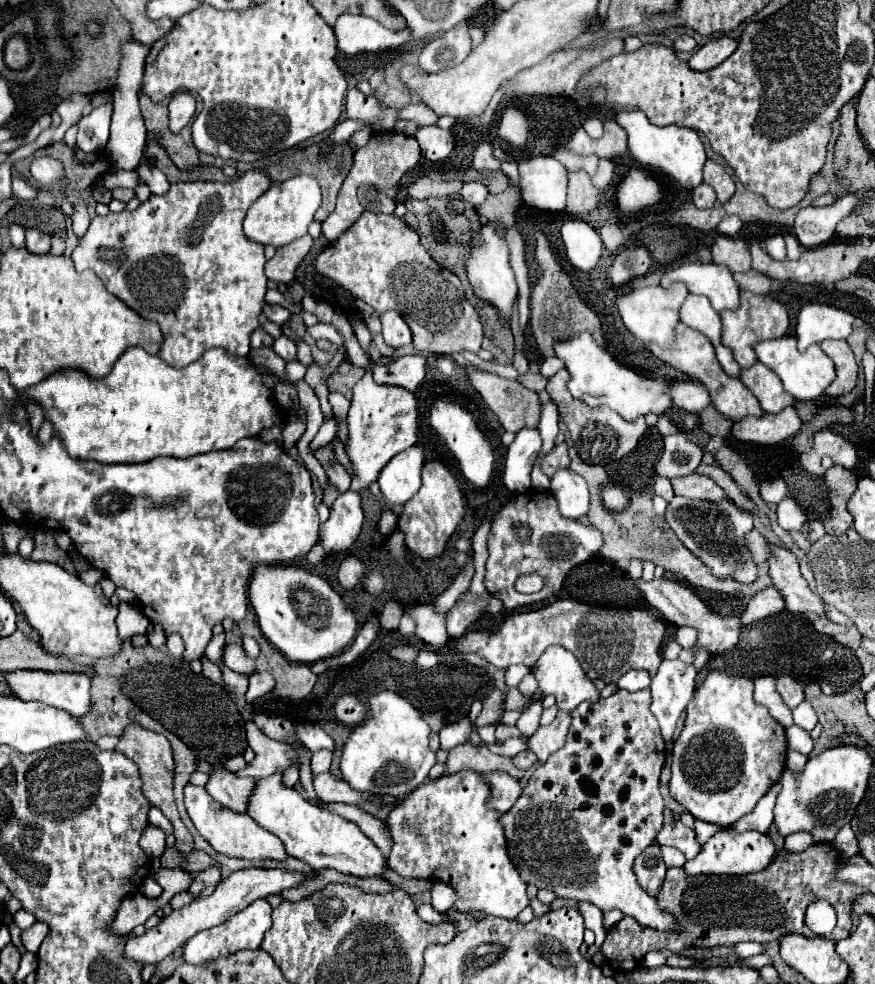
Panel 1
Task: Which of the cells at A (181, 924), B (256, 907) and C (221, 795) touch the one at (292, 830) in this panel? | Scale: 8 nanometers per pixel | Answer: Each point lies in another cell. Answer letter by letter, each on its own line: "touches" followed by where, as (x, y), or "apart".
A: touches (316, 869)
B: apart
C: touches (249, 795)

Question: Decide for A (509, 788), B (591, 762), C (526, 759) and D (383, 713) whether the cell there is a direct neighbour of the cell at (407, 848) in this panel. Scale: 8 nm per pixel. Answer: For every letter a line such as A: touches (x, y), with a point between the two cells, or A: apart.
A: touches (489, 795)
B: touches (507, 852)
C: apart
D: touches (414, 789)

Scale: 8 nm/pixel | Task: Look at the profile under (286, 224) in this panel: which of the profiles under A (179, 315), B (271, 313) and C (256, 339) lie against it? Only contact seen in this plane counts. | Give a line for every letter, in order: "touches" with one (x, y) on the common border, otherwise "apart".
A: touches (245, 216)
B: apart
C: apart

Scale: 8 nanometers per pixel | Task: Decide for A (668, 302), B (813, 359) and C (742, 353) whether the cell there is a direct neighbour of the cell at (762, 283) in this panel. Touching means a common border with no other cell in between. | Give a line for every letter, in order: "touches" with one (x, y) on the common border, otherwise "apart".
A: apart
B: apart
C: touches (756, 293)

